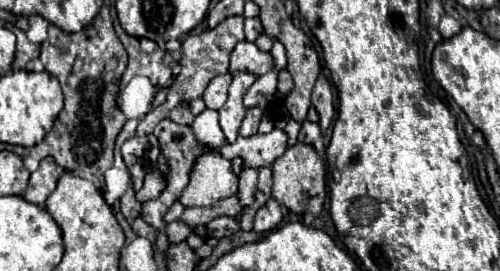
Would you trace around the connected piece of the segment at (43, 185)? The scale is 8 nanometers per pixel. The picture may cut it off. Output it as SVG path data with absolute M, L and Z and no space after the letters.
M46 157L40 161L40 167L30 175L30 185L24 193L24 199L44 207L44 201L48 199L48 195L56 189L56 181L60 177L60 167L54 163L52 157Z

